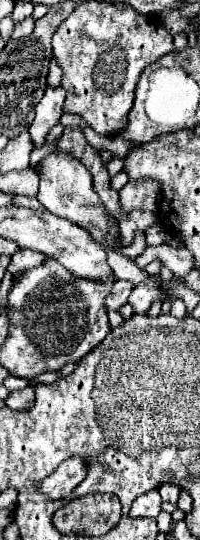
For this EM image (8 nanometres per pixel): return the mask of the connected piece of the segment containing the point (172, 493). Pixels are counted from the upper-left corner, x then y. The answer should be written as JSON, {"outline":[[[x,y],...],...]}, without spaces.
{"outline":[[[164,483],[164,485],[160,487],[162,501],[176,503],[176,501],[178,501],[178,493],[180,493],[180,487],[178,487],[178,485],[174,485],[174,483]]]}

